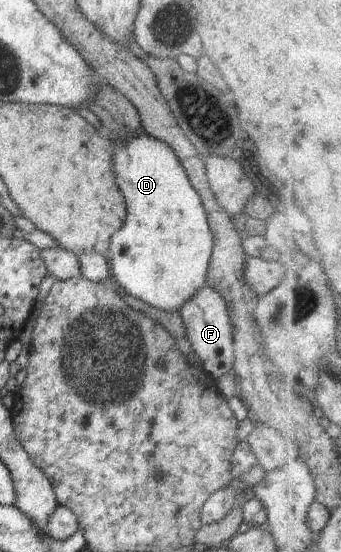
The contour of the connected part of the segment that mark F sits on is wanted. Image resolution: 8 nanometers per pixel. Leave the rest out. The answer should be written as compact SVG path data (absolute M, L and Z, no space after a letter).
M204 285L189 300L182 303L177 311L187 329L187 340L199 357L202 367L216 380L232 371L235 362L234 326L222 296L210 286Z

